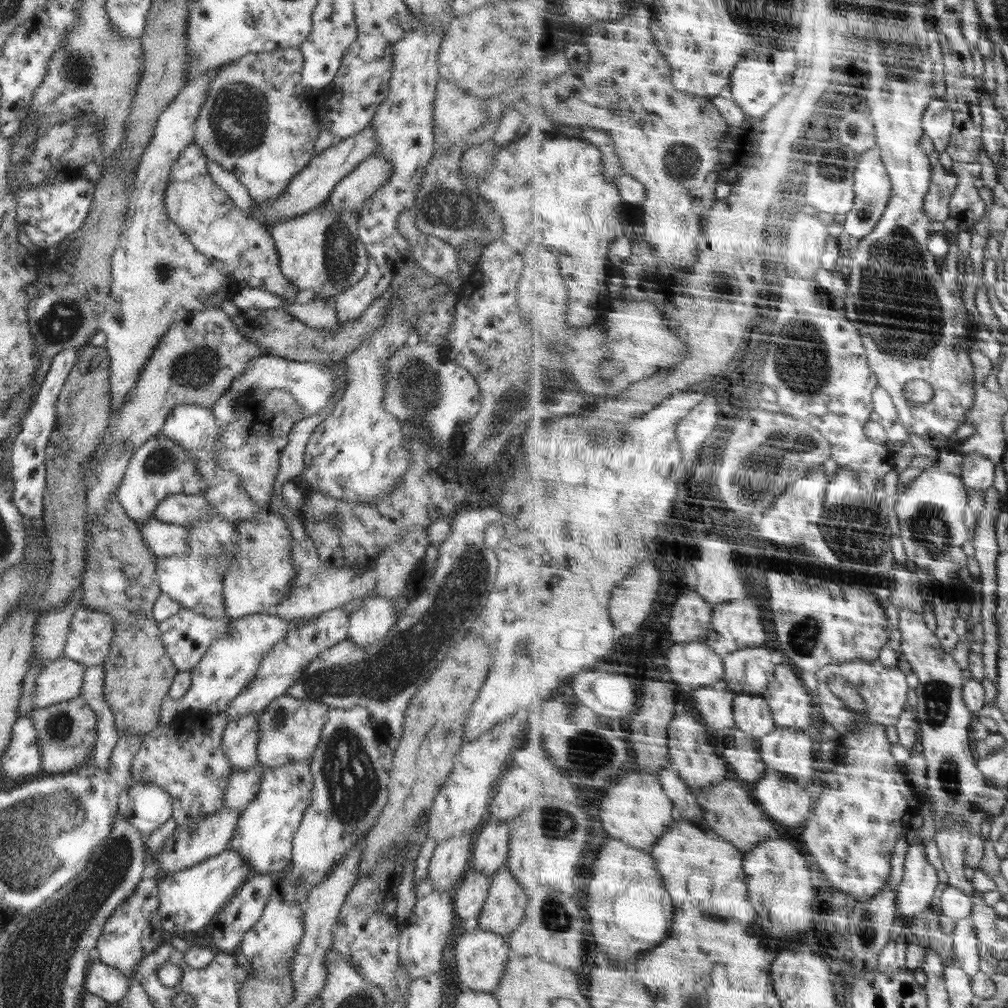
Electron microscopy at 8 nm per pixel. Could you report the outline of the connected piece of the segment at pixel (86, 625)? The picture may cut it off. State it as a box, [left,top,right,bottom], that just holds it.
[64,610,116,667]

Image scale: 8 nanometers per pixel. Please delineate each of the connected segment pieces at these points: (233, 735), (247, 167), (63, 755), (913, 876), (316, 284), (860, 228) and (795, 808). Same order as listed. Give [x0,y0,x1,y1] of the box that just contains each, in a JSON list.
[[221,712,258,771],[194,48,326,202],[28,694,97,775],[899,836,938,921],[269,203,368,301],[844,147,894,243],[754,769,813,826]]

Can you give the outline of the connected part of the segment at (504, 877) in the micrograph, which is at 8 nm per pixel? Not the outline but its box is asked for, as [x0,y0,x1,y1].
[477,867,527,939]

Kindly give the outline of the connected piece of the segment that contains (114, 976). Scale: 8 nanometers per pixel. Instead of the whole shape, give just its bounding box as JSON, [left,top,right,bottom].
[84,962,130,1005]

